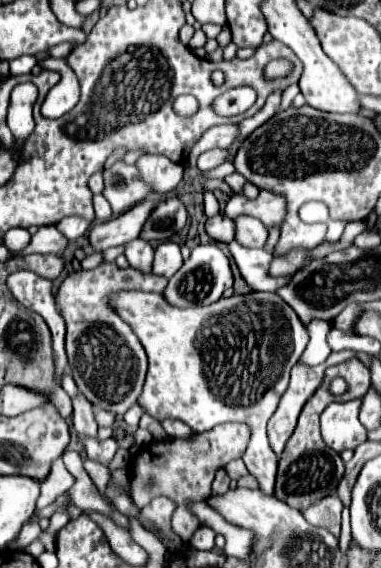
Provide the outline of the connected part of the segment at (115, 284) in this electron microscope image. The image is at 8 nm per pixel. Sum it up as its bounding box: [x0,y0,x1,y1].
[57,263,167,415]

